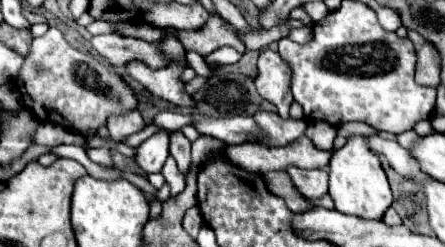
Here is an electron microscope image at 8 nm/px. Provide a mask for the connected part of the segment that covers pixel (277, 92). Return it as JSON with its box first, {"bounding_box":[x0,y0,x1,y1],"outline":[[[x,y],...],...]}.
{"bounding_box":[256,50,294,118],"outline":[[[264,50],[258,58],[260,76],[256,78],[256,90],[262,98],[278,108],[280,118],[288,118],[288,110],[294,102],[290,92],[292,68],[282,60],[276,50]]]}

